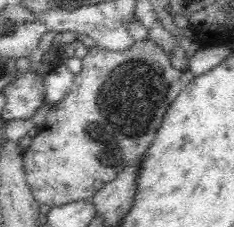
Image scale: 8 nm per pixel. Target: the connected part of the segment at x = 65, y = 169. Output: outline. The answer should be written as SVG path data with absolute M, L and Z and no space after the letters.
M150 38L132 42L126 50L106 50L98 45L88 48L82 68L75 74L67 94L54 103L46 115L46 126L32 137L30 154L24 156L24 178L38 203L50 207L92 198L126 164L144 154L152 144L163 116L184 88L180 69L174 68L164 49Z

